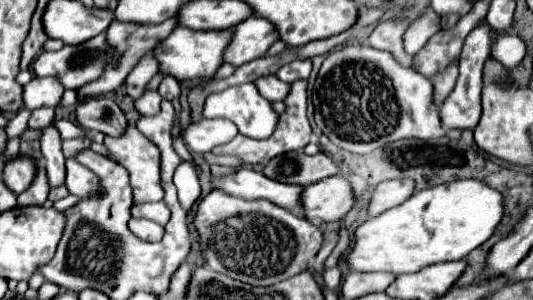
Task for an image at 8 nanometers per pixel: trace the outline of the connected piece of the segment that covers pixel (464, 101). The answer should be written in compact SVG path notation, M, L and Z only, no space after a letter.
M487 23L475 27L463 45L459 59L459 79L441 105L441 121L445 129L475 129L481 119L481 89L483 89L483 65L491 55L491 27Z

